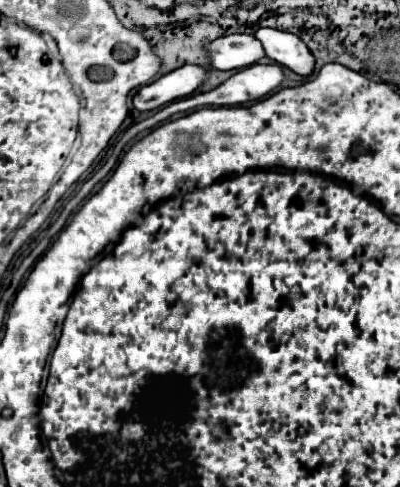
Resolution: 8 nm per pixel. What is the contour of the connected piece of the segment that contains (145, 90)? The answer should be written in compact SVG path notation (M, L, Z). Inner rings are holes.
M199 65L179 67L179 69L159 77L151 85L141 87L137 91L137 95L133 97L133 105L139 111L151 111L151 109L159 109L175 99L189 97L207 79L207 75L209 73Z

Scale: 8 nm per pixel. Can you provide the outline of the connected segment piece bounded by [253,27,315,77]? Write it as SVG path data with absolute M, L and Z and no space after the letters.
M263 27L263 29L257 29L253 37L261 41L265 55L271 61L275 61L275 63L279 63L279 65L295 71L297 75L303 75L303 77L313 73L315 59L297 35Z

